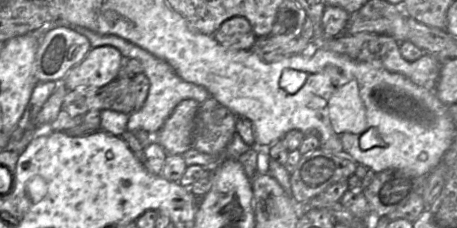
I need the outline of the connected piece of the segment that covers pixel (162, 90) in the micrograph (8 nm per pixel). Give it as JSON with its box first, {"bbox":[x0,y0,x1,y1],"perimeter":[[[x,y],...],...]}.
{"bbox":[26,20,212,135],"perimeter":[[[57,20],[44,24],[38,30],[35,30],[31,33],[26,34],[37,34],[42,36],[46,31],[60,26],[69,26],[78,33],[84,35],[90,42],[91,48],[96,48],[100,46],[113,46],[115,47],[123,56],[124,60],[126,59],[137,59],[139,60],[144,68],[144,73],[149,79],[149,92],[146,98],[146,101],[141,109],[133,111],[129,115],[127,128],[126,130],[133,133],[137,130],[143,130],[151,135],[155,135],[160,128],[165,123],[166,119],[171,115],[174,108],[183,100],[193,99],[197,101],[200,105],[205,102],[207,99],[212,98],[209,92],[201,86],[189,83],[181,79],[175,70],[164,60],[161,60],[148,51],[128,42],[127,40],[120,38],[115,35],[101,35],[96,32],[93,32],[87,28],[78,27],[70,25],[70,23],[65,23],[63,21]]]}

